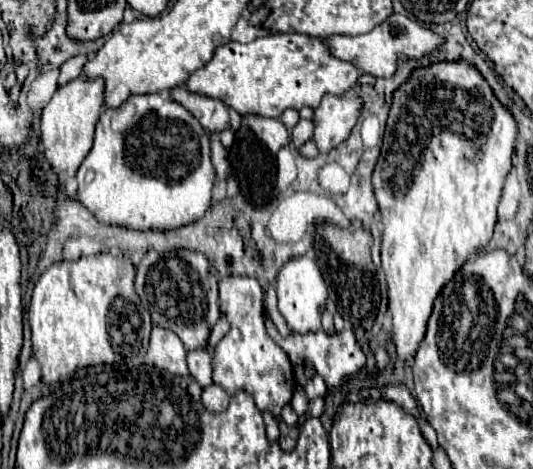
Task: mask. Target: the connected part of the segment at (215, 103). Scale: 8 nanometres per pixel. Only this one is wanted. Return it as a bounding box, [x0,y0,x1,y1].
[173,86,229,132]

